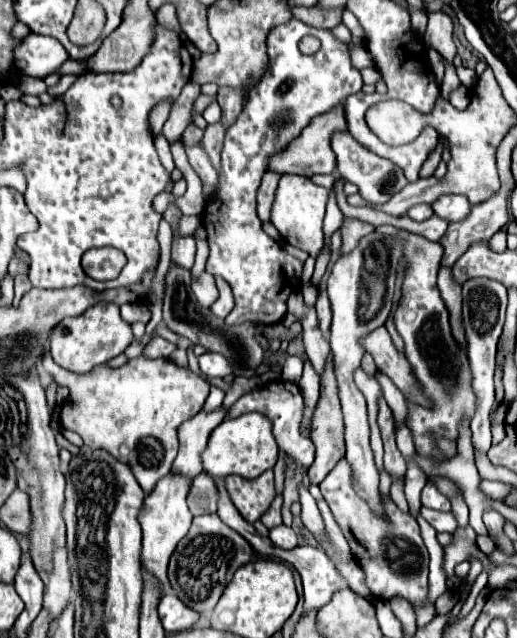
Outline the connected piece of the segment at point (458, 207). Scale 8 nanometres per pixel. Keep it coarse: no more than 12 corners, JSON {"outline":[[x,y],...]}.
{"outline":[[442,195],[432,203],[438,217],[462,221],[472,205],[462,195]]}

